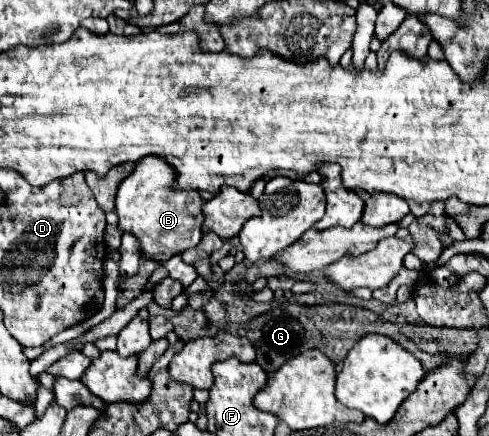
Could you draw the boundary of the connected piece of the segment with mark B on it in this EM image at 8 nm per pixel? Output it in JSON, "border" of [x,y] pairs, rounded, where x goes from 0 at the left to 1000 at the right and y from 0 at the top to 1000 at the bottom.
{"border":[[[288,365],[239,438],[235,452],[235,489],[243,498],[239,525],[247,534],[268,534],[284,553],[284,576],[297,594],[333,603],[354,585],[366,585],[378,571],[399,567],[415,544],[415,456],[407,440],[354,433],[358,397],[333,365]]]}

